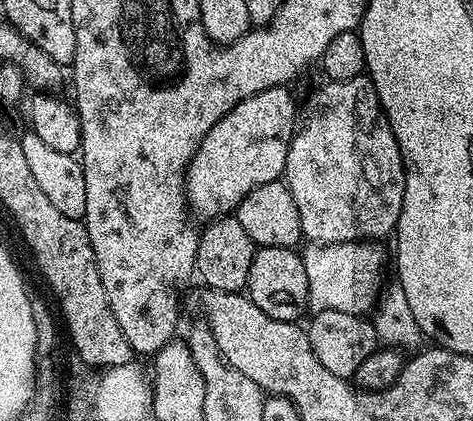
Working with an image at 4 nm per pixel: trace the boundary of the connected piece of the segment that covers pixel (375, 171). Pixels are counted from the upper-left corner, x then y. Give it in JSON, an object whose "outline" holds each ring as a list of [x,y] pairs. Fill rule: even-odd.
{"outline":[[[363,76],[360,78],[353,78],[352,80],[340,80],[339,82],[327,81],[326,86],[322,86],[310,99],[306,102],[306,110],[304,106],[304,113],[300,118],[300,125],[295,129],[294,139],[290,142],[290,147],[288,148],[288,160],[286,161],[286,173],[284,175],[284,181],[287,188],[292,192],[292,200],[296,200],[296,212],[300,212],[300,228],[302,229],[302,237],[307,243],[310,244],[336,244],[337,242],[360,242],[363,240],[382,240],[385,234],[393,235],[395,233],[396,227],[398,225],[398,217],[402,211],[402,201],[404,200],[404,184],[406,183],[406,165],[402,163],[402,153],[398,147],[398,141],[396,136],[392,132],[392,128],[388,124],[386,119],[386,114],[382,110],[382,105],[378,99],[378,93],[374,87],[374,81],[368,76]]]}

